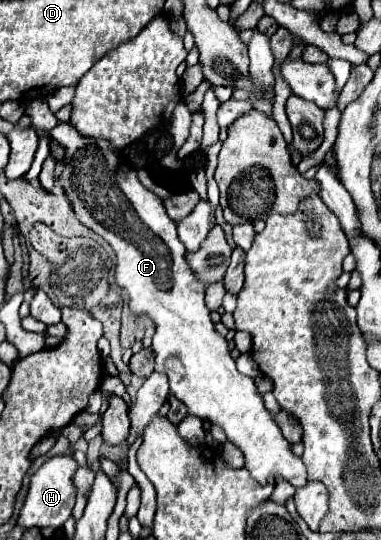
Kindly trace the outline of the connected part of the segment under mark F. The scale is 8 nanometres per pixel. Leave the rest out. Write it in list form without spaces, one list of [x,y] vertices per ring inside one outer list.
[[[60,123],[58,127],[54,127],[54,129],[50,131],[50,135],[66,149],[66,157],[64,157],[66,171],[62,171],[60,179],[62,179],[62,185],[64,185],[68,197],[70,197],[72,209],[76,211],[78,219],[80,219],[88,229],[92,229],[92,231],[98,233],[102,239],[106,239],[106,241],[110,243],[110,247],[114,249],[114,253],[116,253],[116,257],[118,257],[118,265],[116,265],[116,283],[130,295],[130,309],[132,309],[132,313],[134,313],[134,315],[148,315],[148,317],[156,323],[156,333],[154,333],[154,337],[152,337],[152,351],[154,351],[154,357],[156,357],[156,371],[168,375],[170,393],[174,393],[174,395],[188,407],[188,413],[190,413],[190,415],[196,415],[196,417],[200,417],[200,419],[208,419],[212,425],[220,425],[220,427],[226,431],[228,441],[232,441],[232,443],[244,453],[244,457],[246,457],[246,469],[250,471],[250,475],[252,475],[254,479],[258,479],[260,483],[266,483],[266,479],[270,479],[270,477],[274,477],[276,473],[280,473],[280,475],[282,475],[286,481],[290,481],[292,485],[306,485],[306,483],[308,483],[308,475],[306,475],[306,467],[304,467],[302,459],[296,457],[296,455],[290,451],[290,443],[286,443],[284,435],[280,433],[280,427],[274,423],[272,415],[266,411],[264,401],[262,401],[262,395],[256,391],[254,381],[252,381],[250,377],[242,375],[242,373],[236,369],[236,363],[234,363],[234,359],[230,357],[226,339],[214,331],[214,323],[212,323],[212,319],[210,319],[210,311],[208,311],[208,307],[206,307],[206,303],[204,303],[204,289],[206,289],[206,285],[204,285],[202,281],[198,281],[196,275],[192,273],[192,269],[188,267],[188,263],[186,263],[186,259],[184,259],[184,257],[186,257],[186,247],[182,245],[182,241],[180,241],[178,235],[176,235],[176,223],[166,215],[166,211],[164,211],[164,207],[162,207],[162,199],[160,199],[158,195],[154,195],[150,189],[146,189],[146,187],[138,181],[136,171],[130,169],[128,165],[124,165],[124,163],[120,161],[118,153],[114,153],[114,151],[110,149],[108,141],[104,141],[104,139],[78,139],[78,133],[76,133],[74,127],[70,127],[68,123]]]

